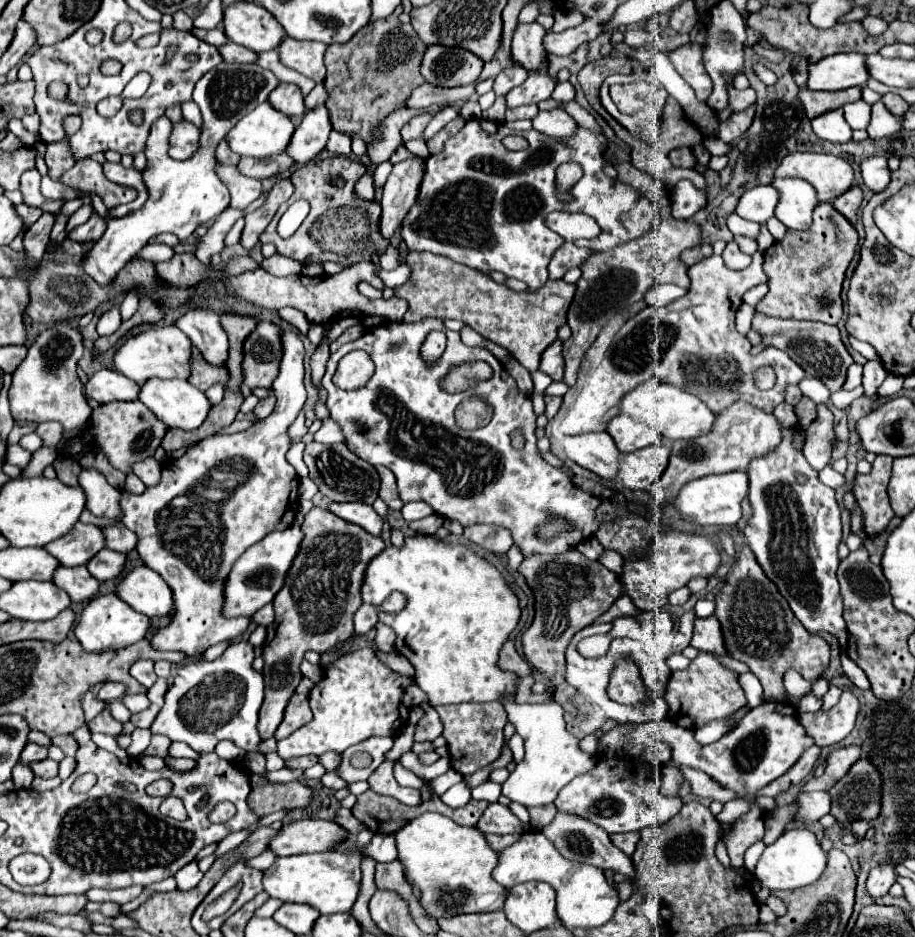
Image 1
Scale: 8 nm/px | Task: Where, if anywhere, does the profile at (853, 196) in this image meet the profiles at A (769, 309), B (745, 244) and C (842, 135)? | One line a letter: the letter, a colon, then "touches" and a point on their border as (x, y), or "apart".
A: touches (842, 214)
B: apart
C: apart

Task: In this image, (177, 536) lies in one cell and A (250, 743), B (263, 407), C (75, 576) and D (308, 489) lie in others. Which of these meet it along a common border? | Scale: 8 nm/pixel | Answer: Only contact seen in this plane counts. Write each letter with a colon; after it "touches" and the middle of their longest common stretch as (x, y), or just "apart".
A: touches (235, 640)
B: touches (274, 405)
C: apart
D: touches (297, 488)

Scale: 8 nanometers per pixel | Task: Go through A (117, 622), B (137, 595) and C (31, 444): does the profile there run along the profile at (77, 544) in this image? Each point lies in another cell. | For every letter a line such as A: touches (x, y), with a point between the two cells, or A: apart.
A: apart
B: apart
C: apart

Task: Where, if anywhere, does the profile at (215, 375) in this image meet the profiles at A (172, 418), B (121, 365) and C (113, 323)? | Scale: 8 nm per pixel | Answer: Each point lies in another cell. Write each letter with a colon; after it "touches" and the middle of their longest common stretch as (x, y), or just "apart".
A: touches (195, 386)
B: touches (190, 363)
C: apart

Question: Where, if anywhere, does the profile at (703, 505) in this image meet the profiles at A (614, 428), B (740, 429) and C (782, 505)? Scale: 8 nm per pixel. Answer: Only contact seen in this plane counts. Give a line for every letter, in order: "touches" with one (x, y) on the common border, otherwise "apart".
A: apart
B: touches (705, 476)
C: touches (748, 484)

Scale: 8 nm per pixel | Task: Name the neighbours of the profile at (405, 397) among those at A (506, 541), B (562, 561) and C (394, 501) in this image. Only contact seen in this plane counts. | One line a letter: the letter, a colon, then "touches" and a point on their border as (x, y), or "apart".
A: touches (494, 524)
B: touches (549, 553)
C: touches (395, 480)

